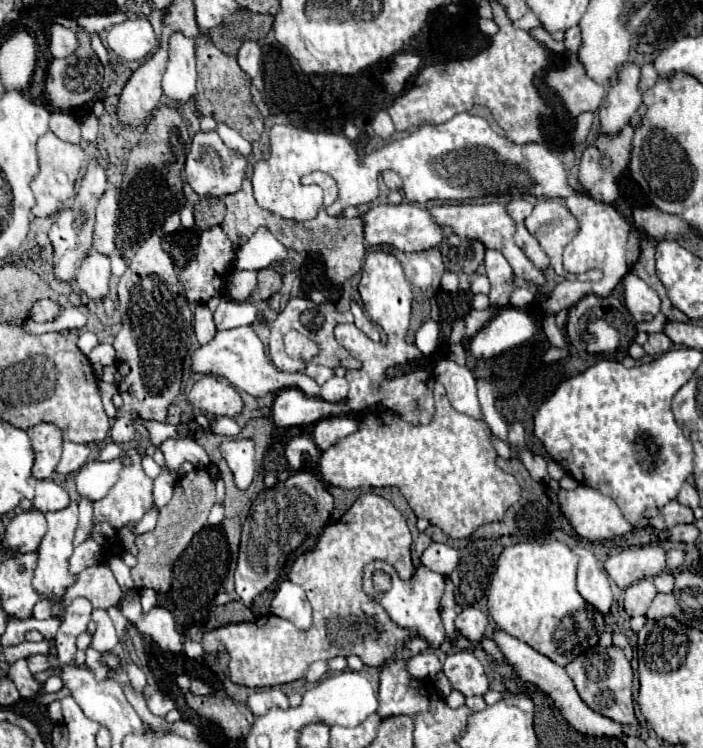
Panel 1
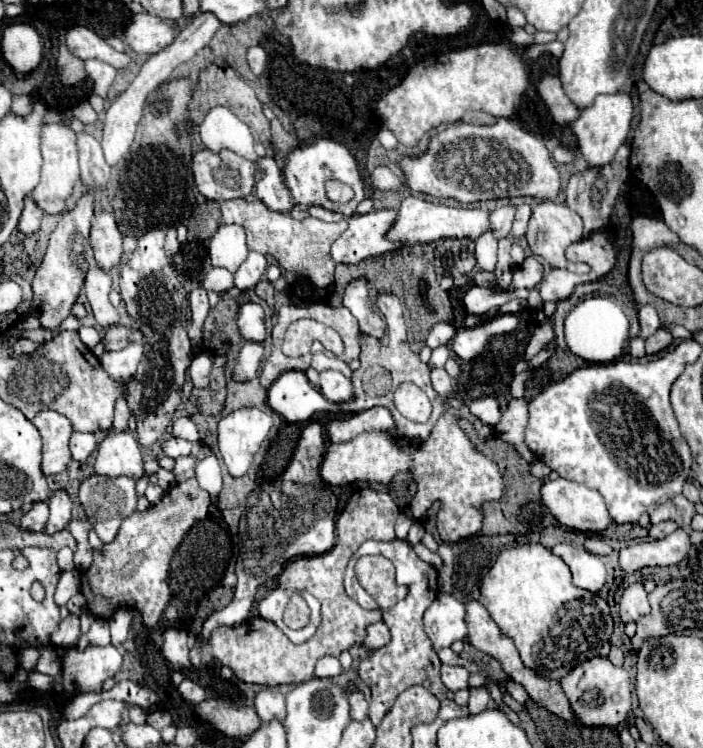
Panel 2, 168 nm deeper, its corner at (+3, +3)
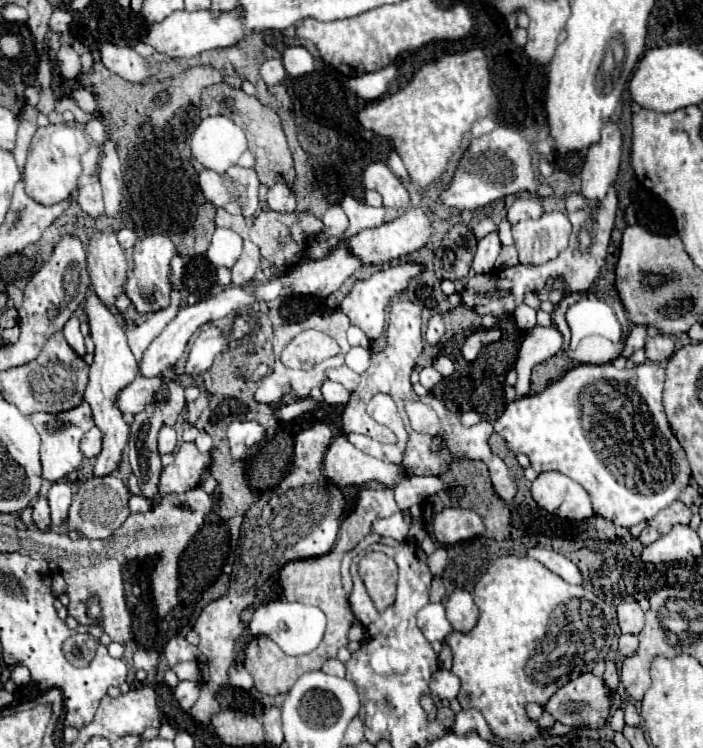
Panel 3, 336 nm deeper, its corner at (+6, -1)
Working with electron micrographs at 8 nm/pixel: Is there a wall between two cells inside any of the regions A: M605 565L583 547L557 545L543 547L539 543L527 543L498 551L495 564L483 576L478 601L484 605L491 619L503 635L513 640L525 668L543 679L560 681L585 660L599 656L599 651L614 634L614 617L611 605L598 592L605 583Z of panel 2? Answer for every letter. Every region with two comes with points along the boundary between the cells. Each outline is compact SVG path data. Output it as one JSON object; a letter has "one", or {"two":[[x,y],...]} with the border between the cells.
{"A":{"two":[[549,546],[570,571],[571,580],[577,586],[590,590],[596,595]]}}

